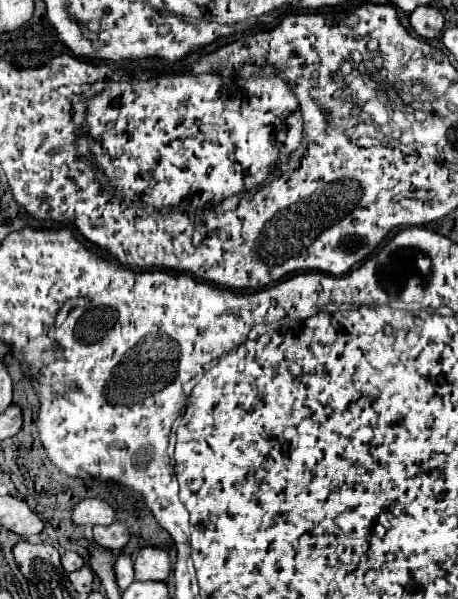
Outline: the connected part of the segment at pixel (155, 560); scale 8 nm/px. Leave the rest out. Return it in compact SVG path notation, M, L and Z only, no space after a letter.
M142 548L134 558L134 580L166 582L170 574L170 556L160 548Z

